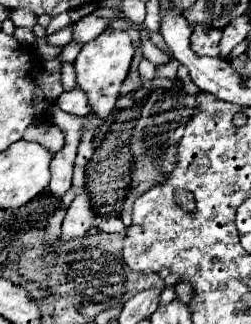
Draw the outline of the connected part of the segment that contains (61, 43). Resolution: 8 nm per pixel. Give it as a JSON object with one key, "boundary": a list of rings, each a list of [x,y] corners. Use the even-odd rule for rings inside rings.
{"boundary":[[[69,27],[63,31],[57,31],[53,35],[47,35],[47,43],[57,45],[57,47],[65,47],[69,43]]]}

